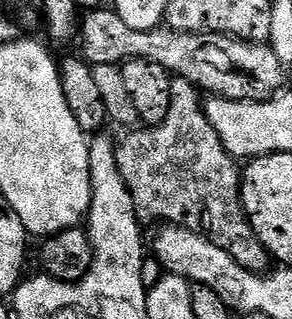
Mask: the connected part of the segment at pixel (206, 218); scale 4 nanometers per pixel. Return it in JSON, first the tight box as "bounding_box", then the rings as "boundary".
{"bounding_box":[116,77,272,272],"boundary":[[[175,77],[172,81],[172,109],[168,109],[168,117],[164,117],[160,125],[143,126],[141,130],[130,133],[135,135],[128,136],[116,147],[120,177],[124,177],[132,193],[138,222],[143,225],[173,225],[194,231],[220,245],[220,249],[224,249],[224,253],[231,255],[241,267],[247,267],[249,271],[265,272],[272,260],[260,237],[256,237],[246,211],[242,208],[242,171],[239,160],[230,155],[228,149],[224,149],[216,129],[212,127],[212,121],[208,121],[204,99],[198,88],[192,86],[187,79]]]}

